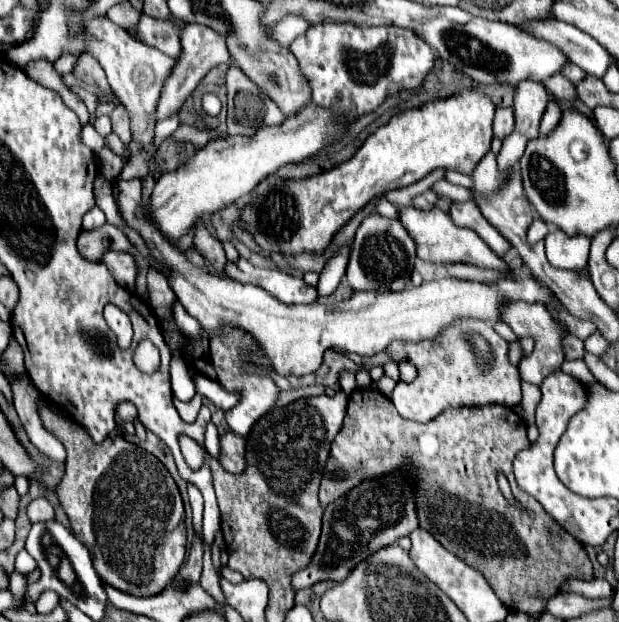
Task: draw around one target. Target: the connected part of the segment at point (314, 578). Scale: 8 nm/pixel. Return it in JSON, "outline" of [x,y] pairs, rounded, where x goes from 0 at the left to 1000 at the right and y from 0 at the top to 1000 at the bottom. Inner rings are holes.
{"outline":[[[658,733],[645,759],[593,768],[557,797],[535,807],[522,826],[522,852],[512,887],[499,910],[483,916],[480,926],[473,923],[473,945],[499,945],[519,932],[554,936],[580,904],[603,894],[609,884],[638,875],[645,865],[661,862],[661,855],[677,846],[670,788],[674,749]]]}

